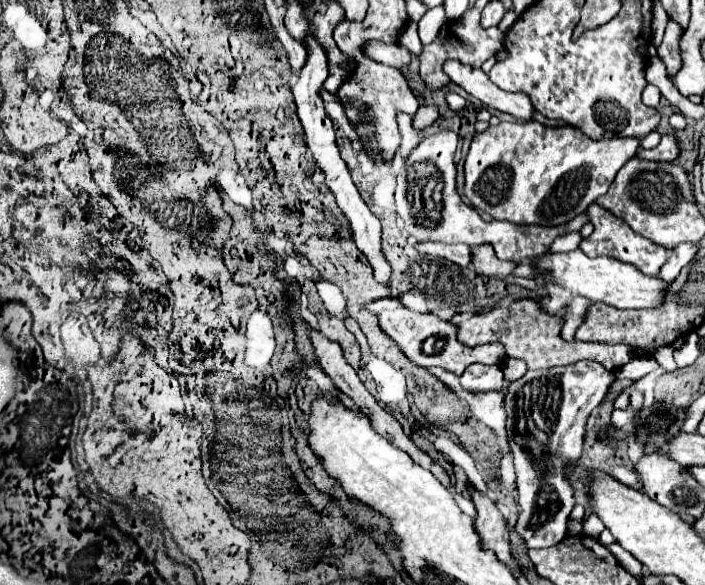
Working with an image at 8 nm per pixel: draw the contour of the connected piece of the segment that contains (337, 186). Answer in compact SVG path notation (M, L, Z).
M309 31L305 37L307 43L307 61L303 65L303 69L299 71L299 79L293 87L293 97L295 97L295 105L297 105L297 115L303 123L305 129L305 137L309 143L309 149L313 153L313 159L319 163L319 169L325 175L325 185L335 193L335 199L339 203L339 209L347 215L351 229L353 229L353 239L355 245L367 255L367 259L371 261L373 269L375 269L375 279L381 283L387 283L391 277L391 267L385 261L383 253L381 253L381 223L379 219L369 211L369 207L365 205L365 201L361 199L357 187L351 181L349 169L345 165L345 161L339 157L339 149L335 145L335 131L333 131L333 123L327 117L325 109L323 109L323 99L321 99L321 91L323 91L323 83L329 75L329 65L327 65L327 51L323 49L323 45L317 41L317 37Z

